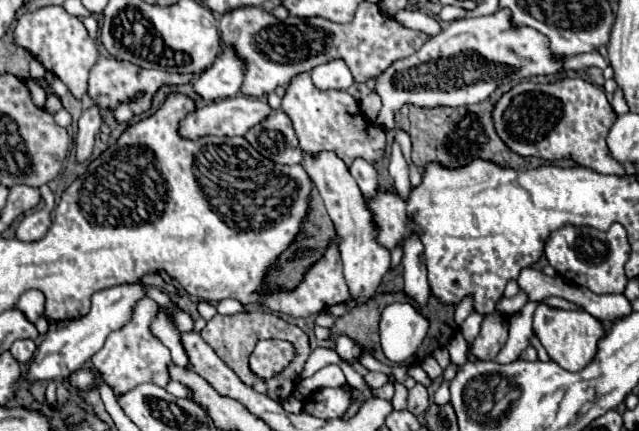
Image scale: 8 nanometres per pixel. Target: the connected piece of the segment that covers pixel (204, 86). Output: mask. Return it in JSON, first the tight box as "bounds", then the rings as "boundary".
{"bounds":[193,49,243,101],"boundary":[[[223,49],[215,63],[205,69],[199,79],[193,81],[195,93],[205,101],[217,101],[235,97],[239,93],[239,87],[243,83],[243,61],[237,59],[233,49]]]}

